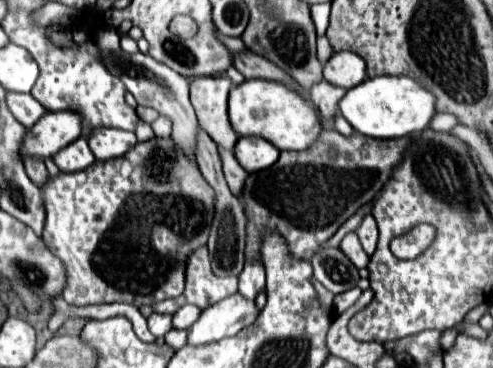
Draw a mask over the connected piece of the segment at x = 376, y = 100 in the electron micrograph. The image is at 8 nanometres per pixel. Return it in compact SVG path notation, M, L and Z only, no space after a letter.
M377 76L347 90L339 110L359 134L371 138L401 138L411 132L421 132L431 124L437 114L437 98L411 76Z

